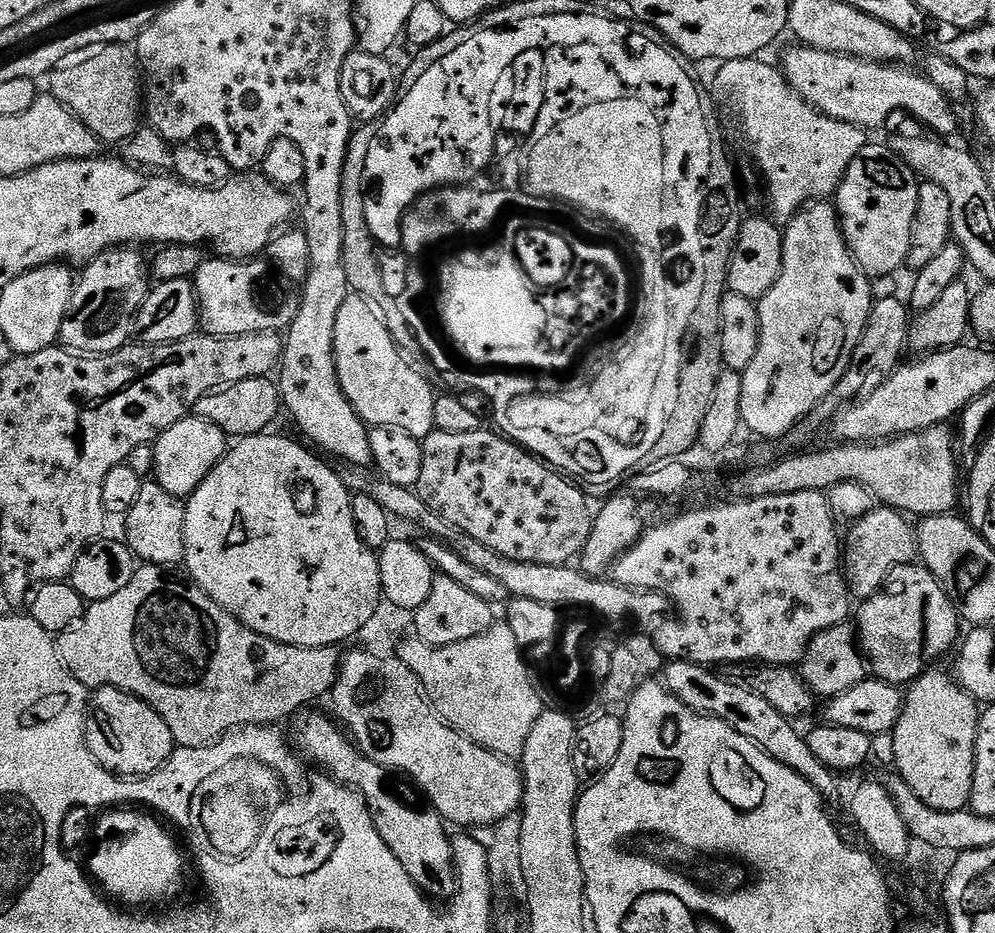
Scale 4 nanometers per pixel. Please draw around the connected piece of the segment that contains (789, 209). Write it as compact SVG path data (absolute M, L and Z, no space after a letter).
M753 58L751 60L726 60L719 65L720 68L716 72L716 88L722 95L728 99L728 104L732 107L732 112L736 115L736 120L740 123L740 132L744 135L744 140L748 143L748 148L752 151L752 156L756 159L756 164L760 167L760 172L764 175L764 184L768 187L768 208L771 219L776 222L787 222L793 220L800 213L801 208L806 204L823 201L825 198L831 197L836 189L840 187L842 178L846 174L846 170L850 166L850 162L854 162L854 158L858 158L858 154L864 149L866 143L865 129L854 126L850 122L842 122L827 116L806 103L792 87L789 86L787 78L784 77L783 71L779 67L776 68L772 64L767 64L764 58Z

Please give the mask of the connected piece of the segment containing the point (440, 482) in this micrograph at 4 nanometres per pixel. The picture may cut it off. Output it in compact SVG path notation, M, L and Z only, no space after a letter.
M434 430L423 437L422 478L418 478L415 492L422 502L426 502L428 509L451 528L466 533L474 538L474 542L482 542L482 546L490 546L490 550L494 550L494 554L502 554L502 558L542 566L571 565L581 555L592 530L594 508L584 497L585 489L575 488L571 484L573 481L551 464L499 431L491 431L450 434Z

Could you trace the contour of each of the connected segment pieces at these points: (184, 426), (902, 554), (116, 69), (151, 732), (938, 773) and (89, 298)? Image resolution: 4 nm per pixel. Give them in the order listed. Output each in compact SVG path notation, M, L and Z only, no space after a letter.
M189 414L183 420L174 422L170 430L166 430L154 441L156 462L154 465L155 483L162 486L162 490L170 490L170 494L187 498L202 486L202 482L212 473L214 466L224 457L230 447L229 437L214 422L203 420L201 416Z
M878 506L864 515L855 524L849 527L848 536L846 534L844 540L844 553L842 556L842 568L845 573L845 580L847 582L849 595L859 601L865 601L868 598L875 596L881 588L890 572L898 567L902 568L911 565L918 556L918 549L916 546L916 535L913 525L908 524L909 520L903 513L899 513L896 509L891 509L887 506Z
M101 44L78 64L67 56L47 77L49 95L79 117L103 143L131 141L142 124L142 73L135 51L125 44Z
M98 688L91 693L84 726L86 742L102 767L125 778L156 772L172 757L174 741L170 726L145 700L117 688Z
M930 672L921 674L912 681L910 690L904 692L904 714L898 718L894 729L896 741L892 744L895 771L926 806L934 806L934 810L962 811L969 807L974 786L978 702L949 673L947 676L944 672Z
M117 246L83 265L62 322L59 343L63 347L77 354L103 354L129 343L138 310L150 291L149 265L136 252L132 246Z

